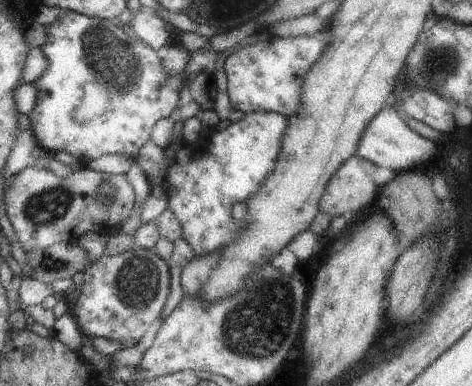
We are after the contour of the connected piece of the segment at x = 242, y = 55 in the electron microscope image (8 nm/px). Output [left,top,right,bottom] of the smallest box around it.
[222,31,329,115]

